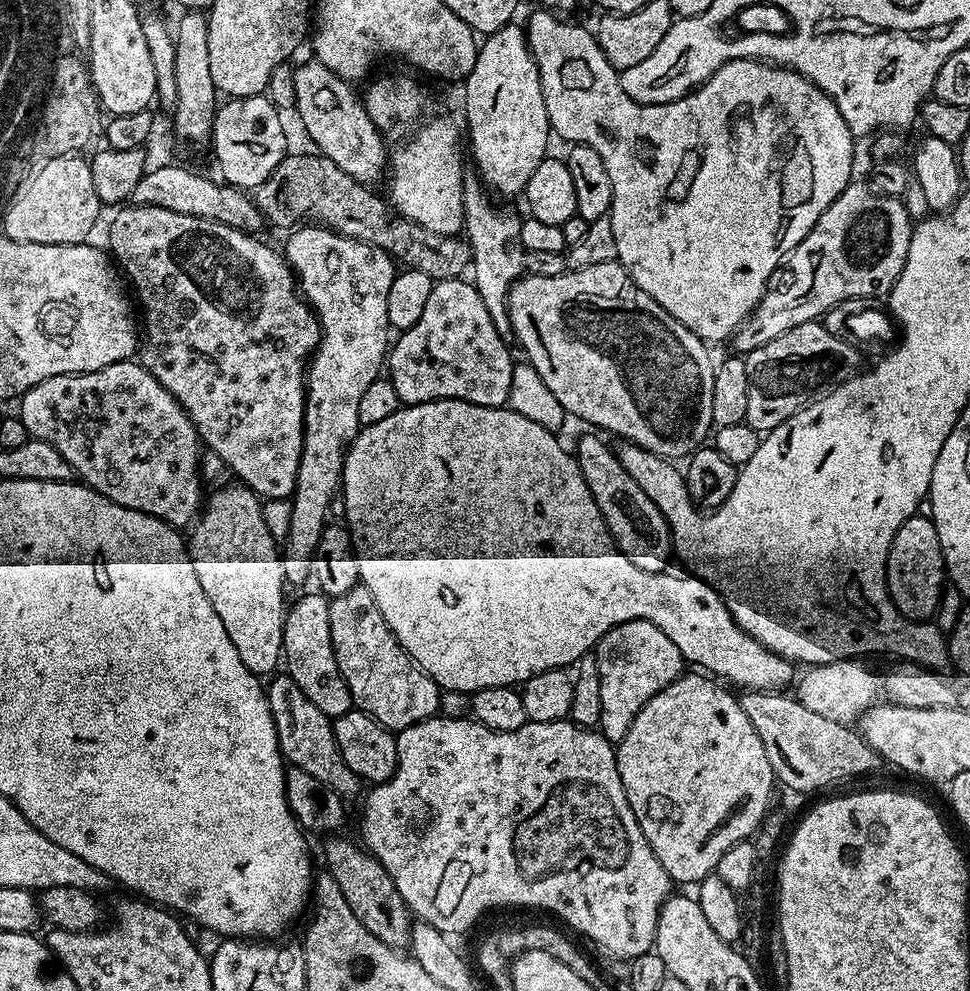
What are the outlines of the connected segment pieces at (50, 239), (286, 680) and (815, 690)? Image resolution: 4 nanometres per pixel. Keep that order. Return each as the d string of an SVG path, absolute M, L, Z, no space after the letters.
M80 154L50 158L41 163L21 183L6 207L3 235L35 244L83 244L91 237L88 235L102 211L98 194L94 194L90 163Z
M287 674L273 675L267 681L266 691L270 714L274 718L280 755L285 761L293 768L306 770L306 774L318 778L318 782L334 789L345 801L352 802L356 795L359 797L362 781L354 774L354 770L350 770L350 766L346 766L338 750L332 720L326 714L322 714L322 710L318 710L318 706L314 706L314 702L310 702L310 698L302 694L302 690L298 690L298 682L294 682L294 678Z
M849 658L835 660L829 664L813 664L805 671L808 673L801 680L799 677L795 681L794 696L800 700L802 706L823 718L830 718L842 724L859 721L863 713L878 700L877 673L875 676L864 663L863 659Z

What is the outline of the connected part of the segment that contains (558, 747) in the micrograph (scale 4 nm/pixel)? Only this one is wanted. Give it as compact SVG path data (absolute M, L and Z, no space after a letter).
M443 714L431 716L429 720L418 722L409 728L403 728L395 733L396 738L396 773L390 779L385 780L383 784L377 784L371 789L372 793L368 797L365 795L364 800L364 817L360 820L360 832L363 843L369 852L379 860L380 865L386 870L386 874L390 874L390 878L394 882L394 886L398 890L398 894L404 899L404 905L408 907L408 911L412 913L417 921L424 921L434 926L440 932L448 930L456 930L467 933L470 928L476 924L476 919L483 914L484 908L500 908L505 904L506 907L512 908L517 904L520 908L545 908L548 912L553 912L556 916L561 916L566 923L572 928L577 928L584 936L589 936L594 943L600 948L605 948L612 956L621 956L625 962L631 961L637 956L653 951L656 943L656 927L658 926L658 918L660 917L660 907L664 905L670 893L674 888L674 881L666 874L666 870L662 866L662 862L658 862L658 858L654 854L654 850L650 846L650 842L646 842L646 834L642 834L642 826L638 826L638 818L634 818L634 810L630 810L630 802L624 793L624 787L620 781L620 775L616 769L616 750L613 744L608 741L605 736L600 735L599 731L593 730L591 727L580 727L572 720L565 718L562 720L550 722L536 722L529 720L518 730L513 732L495 732L486 726L477 724L471 718L463 720L449 720Z

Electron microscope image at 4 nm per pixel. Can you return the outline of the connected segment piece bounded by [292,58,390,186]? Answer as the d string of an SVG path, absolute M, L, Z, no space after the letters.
M308 58L305 64L293 67L295 115L300 115L304 132L316 143L315 151L341 167L358 183L376 186L386 176L390 164L389 149L384 149L381 129L364 108L363 99L352 93L353 85L343 80L322 62Z

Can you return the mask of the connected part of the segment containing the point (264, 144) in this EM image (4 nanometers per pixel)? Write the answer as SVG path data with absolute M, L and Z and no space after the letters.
M264 94L232 98L224 103L217 107L210 141L210 148L216 151L219 175L223 183L234 188L255 190L273 173L290 148L284 124L280 121L281 109L275 108Z

